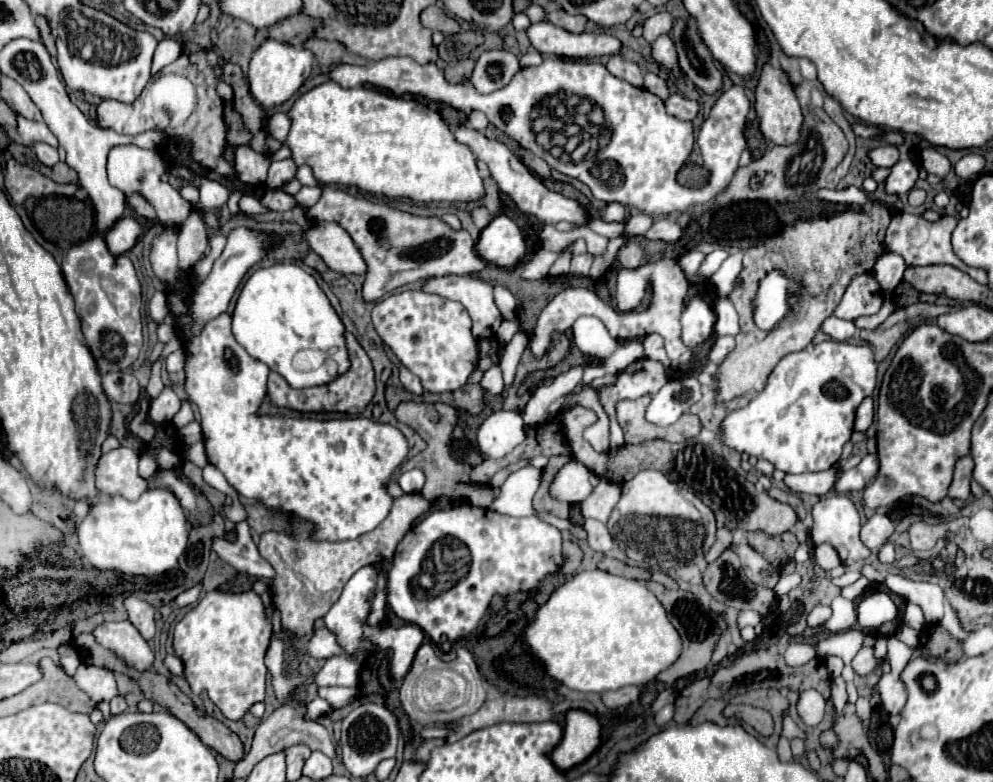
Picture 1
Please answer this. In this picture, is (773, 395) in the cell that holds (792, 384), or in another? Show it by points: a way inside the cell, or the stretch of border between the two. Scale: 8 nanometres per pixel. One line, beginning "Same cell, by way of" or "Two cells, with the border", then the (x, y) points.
Same cell, by way of (788, 399)

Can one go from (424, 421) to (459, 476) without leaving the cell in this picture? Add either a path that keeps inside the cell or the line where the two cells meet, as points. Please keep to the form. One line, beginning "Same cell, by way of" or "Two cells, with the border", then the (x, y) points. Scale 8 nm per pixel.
Same cell, by way of (438, 449)

